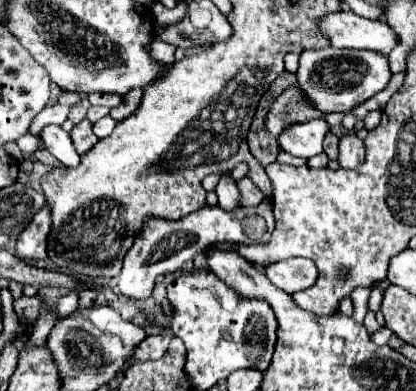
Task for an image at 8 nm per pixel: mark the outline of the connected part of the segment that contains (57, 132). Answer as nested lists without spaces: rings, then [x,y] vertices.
[[[46,126],[40,134],[40,138],[46,142],[46,150],[58,158],[64,166],[78,166],[80,156],[74,148],[74,142],[68,132],[64,132],[60,126]]]

